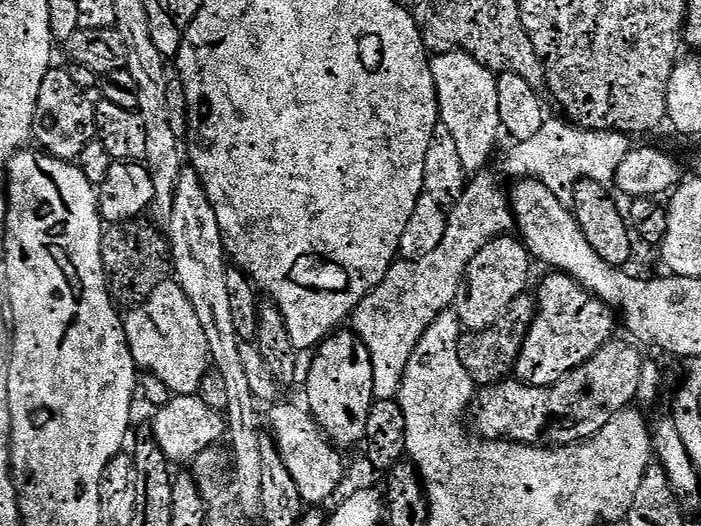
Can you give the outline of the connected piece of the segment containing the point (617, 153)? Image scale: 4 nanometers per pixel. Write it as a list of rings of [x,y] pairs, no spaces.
[[[562,118],[560,120],[549,119],[546,124],[546,134],[549,134],[551,144],[546,145],[545,148],[540,146],[541,141],[535,137],[528,141],[517,141],[507,149],[506,154],[514,156],[512,164],[514,164],[514,168],[524,170],[524,177],[540,178],[543,184],[556,192],[563,200],[569,198],[570,195],[572,197],[575,195],[576,188],[575,186],[573,188],[571,184],[576,180],[577,182],[590,180],[605,186],[609,185],[610,181],[615,181],[620,164],[634,148],[633,142],[630,142],[631,137],[627,133],[610,130],[585,130]]]

